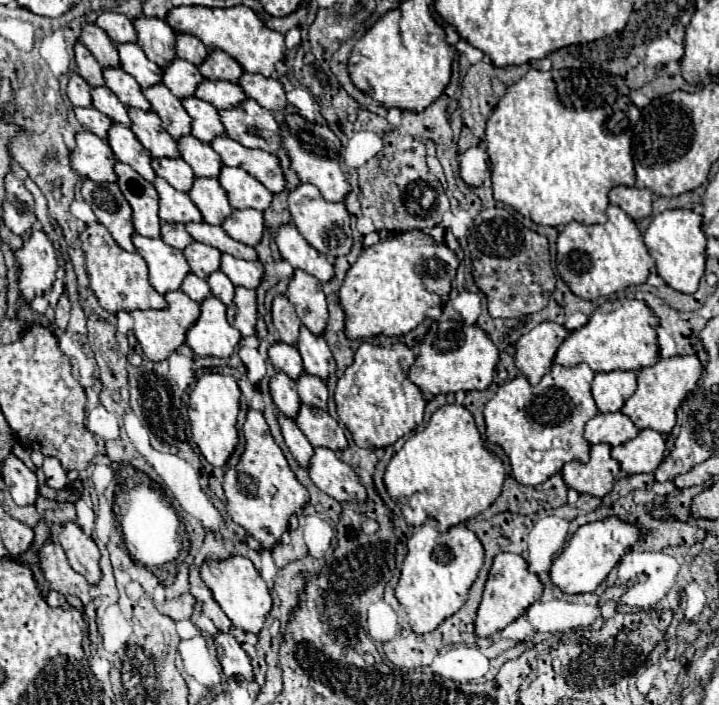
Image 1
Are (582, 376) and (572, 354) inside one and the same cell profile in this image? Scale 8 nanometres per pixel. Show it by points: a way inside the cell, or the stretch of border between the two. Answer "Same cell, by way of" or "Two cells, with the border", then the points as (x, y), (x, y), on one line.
Two cells, with the border (553, 364), (557, 364), (563, 367), (574, 367), (578, 366), (578, 364), (588, 363), (588, 366), (590, 366), (590, 368), (595, 372), (595, 374)

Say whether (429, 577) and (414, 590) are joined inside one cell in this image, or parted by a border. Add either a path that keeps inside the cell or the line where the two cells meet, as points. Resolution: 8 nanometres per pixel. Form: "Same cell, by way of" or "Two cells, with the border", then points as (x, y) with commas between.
Same cell, by way of (423, 585)

